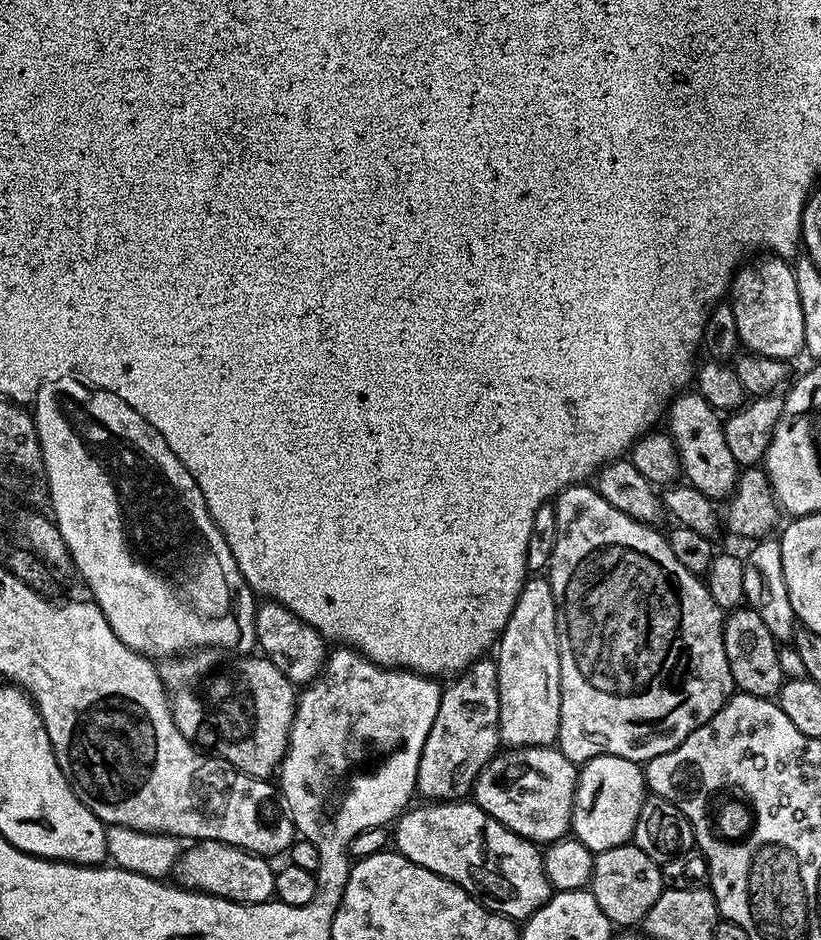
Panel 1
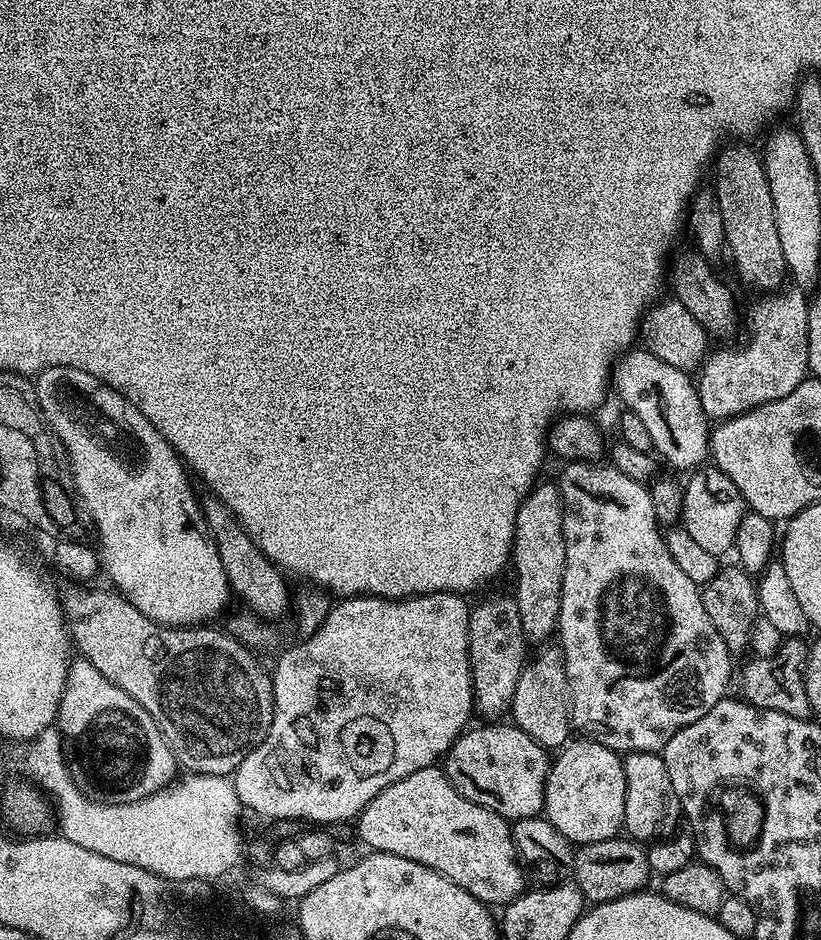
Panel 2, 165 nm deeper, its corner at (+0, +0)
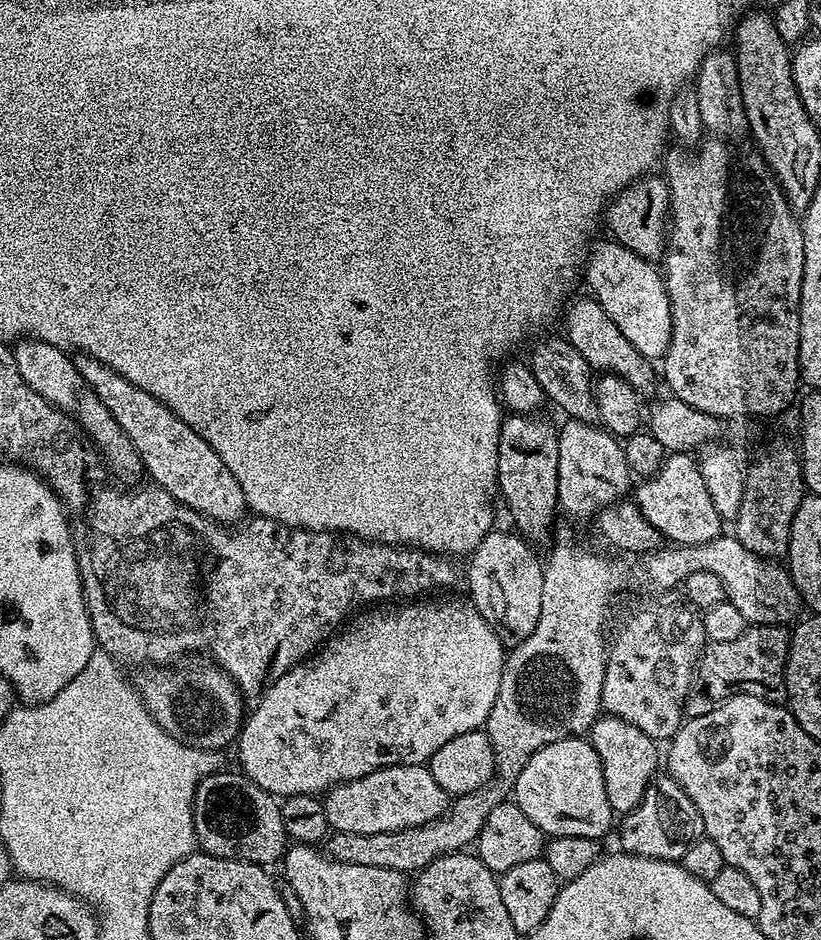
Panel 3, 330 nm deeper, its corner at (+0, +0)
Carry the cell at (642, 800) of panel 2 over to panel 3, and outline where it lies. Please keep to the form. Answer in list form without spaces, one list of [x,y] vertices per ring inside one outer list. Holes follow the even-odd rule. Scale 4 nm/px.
[[[601,715],[590,729],[590,739],[594,750],[602,762],[602,774],[606,778],[606,798],[610,798],[613,813],[623,814],[634,810],[638,802],[642,802],[642,794],[646,794],[648,784],[657,775],[656,763],[661,763],[662,752],[657,741],[652,740],[638,726],[630,726],[617,716]]]

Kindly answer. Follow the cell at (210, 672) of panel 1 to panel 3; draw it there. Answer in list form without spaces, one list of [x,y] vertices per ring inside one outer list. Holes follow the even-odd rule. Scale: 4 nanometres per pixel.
[[[192,658],[187,662],[176,662],[148,671],[152,672],[141,678],[138,691],[146,710],[154,722],[166,730],[166,734],[191,748],[201,748],[207,752],[227,749],[227,744],[239,737],[246,719],[246,700],[219,664],[204,658]]]

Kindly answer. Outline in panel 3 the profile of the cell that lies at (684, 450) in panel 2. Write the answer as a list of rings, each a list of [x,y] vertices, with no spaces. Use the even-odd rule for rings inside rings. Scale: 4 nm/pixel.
[[[585,298],[585,300],[576,300],[571,304],[572,301],[567,305],[566,311],[562,316],[562,324],[564,320],[564,331],[562,332],[569,343],[582,354],[590,368],[592,370],[603,370],[613,376],[620,376],[630,386],[634,386],[637,392],[647,394],[652,388],[652,383],[658,380],[657,369],[656,372],[652,369],[655,368],[653,361],[648,360],[642,354],[638,354],[638,350],[634,350],[634,346],[630,346],[630,342],[626,342],[626,337],[622,335],[622,330],[618,330],[618,326],[614,326],[614,322],[610,322],[610,318],[606,318],[606,310],[602,310],[602,306],[598,306],[596,300]]]

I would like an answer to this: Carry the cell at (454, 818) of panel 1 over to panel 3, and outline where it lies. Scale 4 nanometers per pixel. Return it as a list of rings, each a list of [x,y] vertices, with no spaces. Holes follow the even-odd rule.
[[[399,764],[389,768],[374,770],[374,774],[366,774],[347,784],[338,784],[329,788],[323,797],[328,826],[332,832],[353,832],[354,834],[382,834],[386,830],[402,830],[437,820],[450,803],[448,793],[434,782],[434,774],[422,764]]]

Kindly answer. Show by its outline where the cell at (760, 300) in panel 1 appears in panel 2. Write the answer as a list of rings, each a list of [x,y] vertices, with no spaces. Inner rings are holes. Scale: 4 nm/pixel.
[[[732,142],[732,145],[725,145],[715,157],[712,171],[716,176],[714,189],[717,202],[719,202],[720,212],[722,214],[722,223],[724,224],[725,240],[729,257],[732,256],[732,262],[739,278],[750,288],[758,290],[757,292],[777,291],[784,283],[787,277],[787,268],[785,258],[782,255],[782,246],[779,244],[778,228],[774,221],[773,194],[770,193],[769,180],[766,178],[763,161],[755,152],[742,145],[742,142]]]

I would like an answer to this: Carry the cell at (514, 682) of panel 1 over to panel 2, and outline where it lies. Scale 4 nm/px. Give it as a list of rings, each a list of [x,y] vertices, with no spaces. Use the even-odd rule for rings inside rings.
[[[537,483],[520,503],[512,539],[511,567],[516,567],[514,599],[529,641],[544,640],[557,631],[562,606],[562,578],[566,570],[566,542],[562,534],[564,503],[555,483]]]

